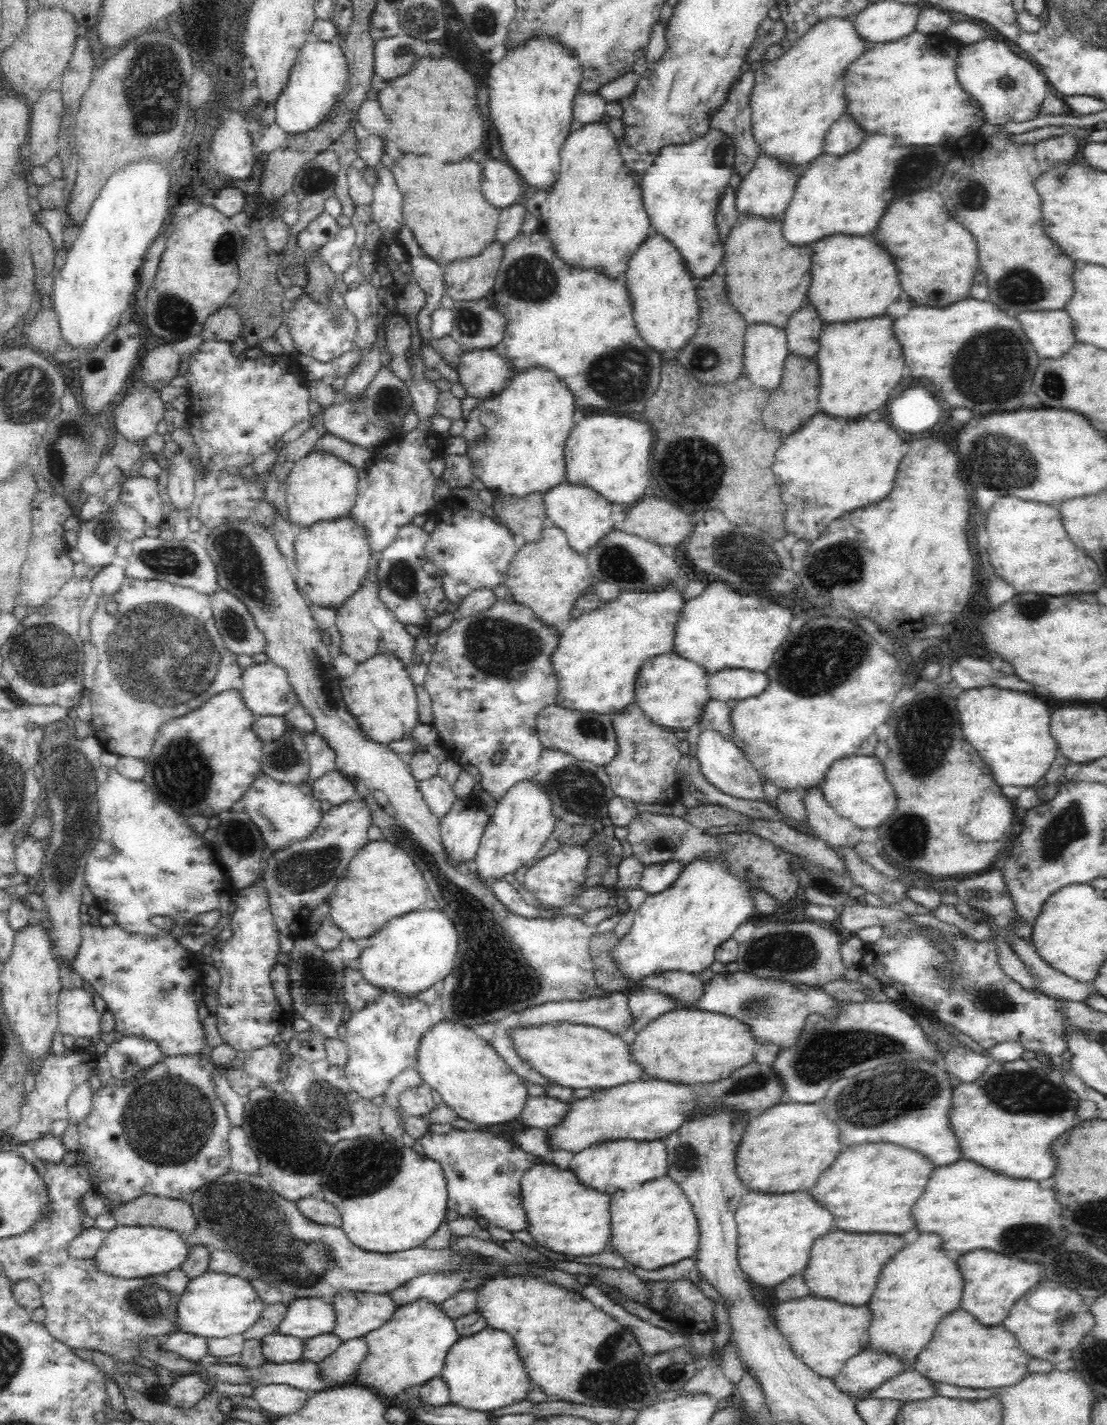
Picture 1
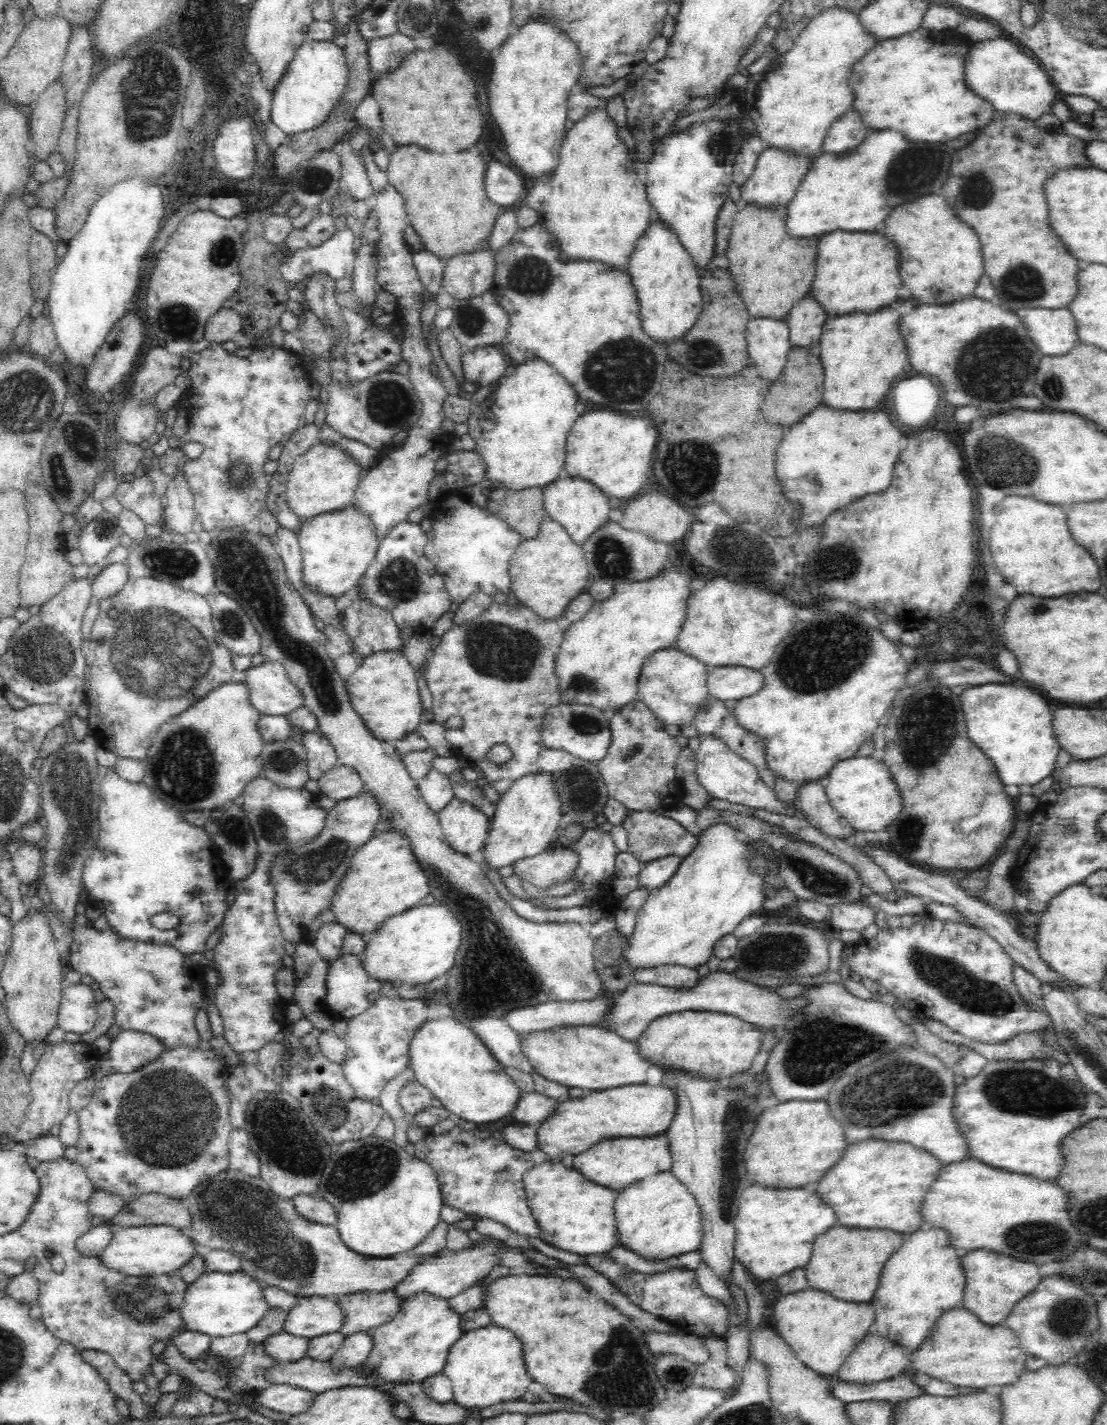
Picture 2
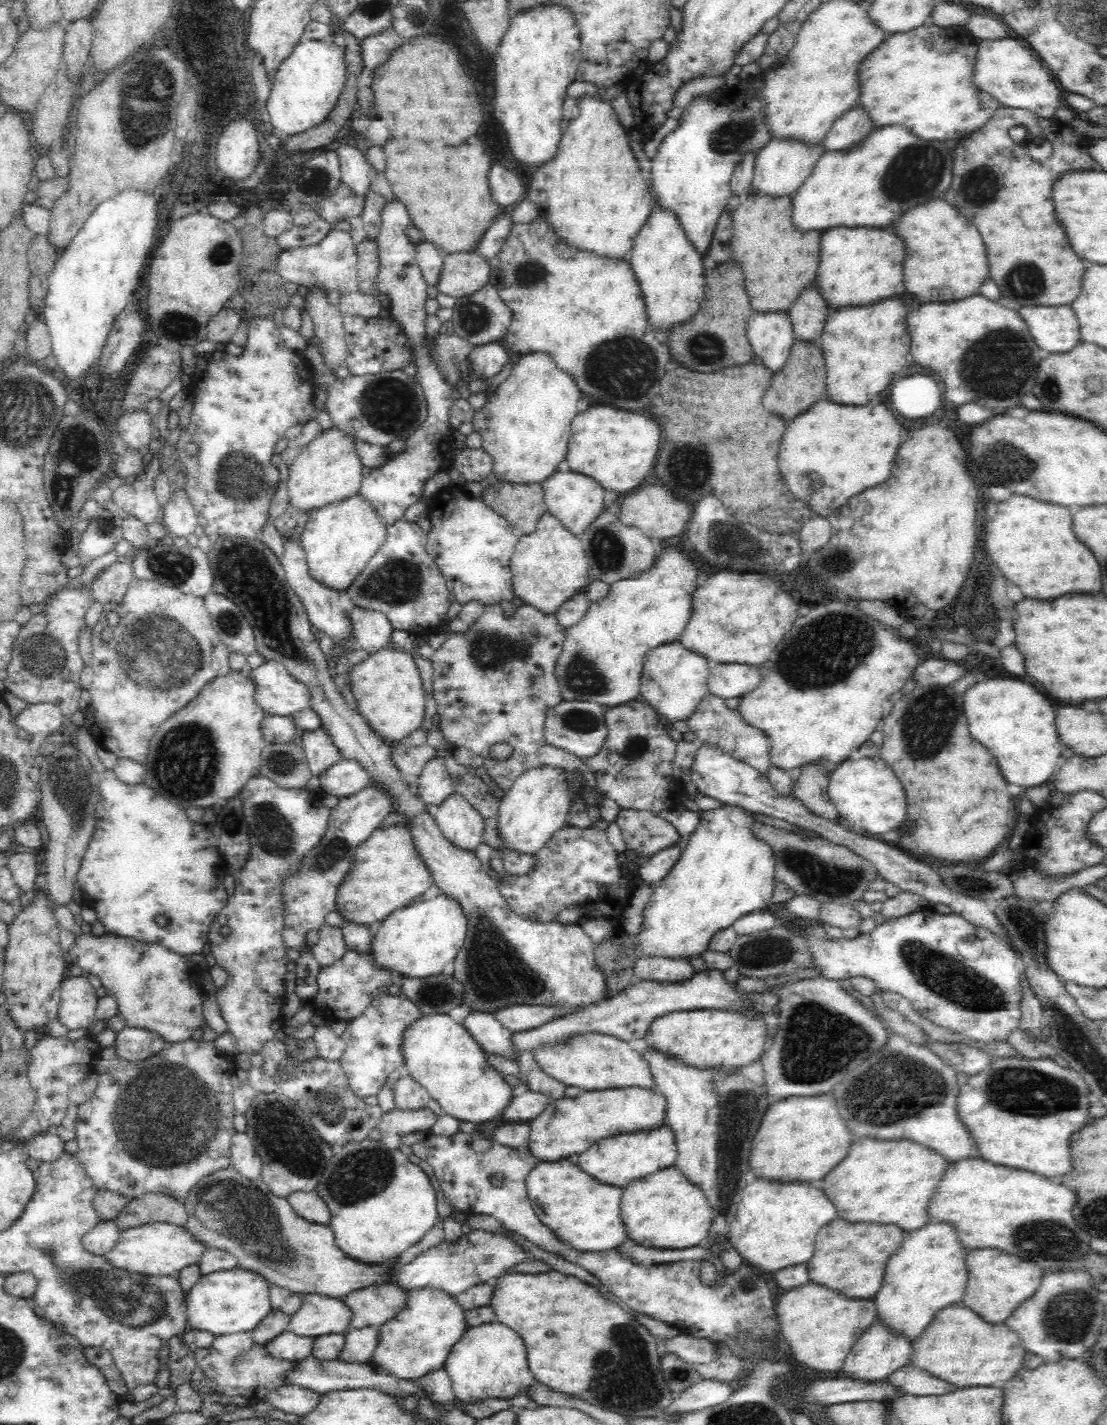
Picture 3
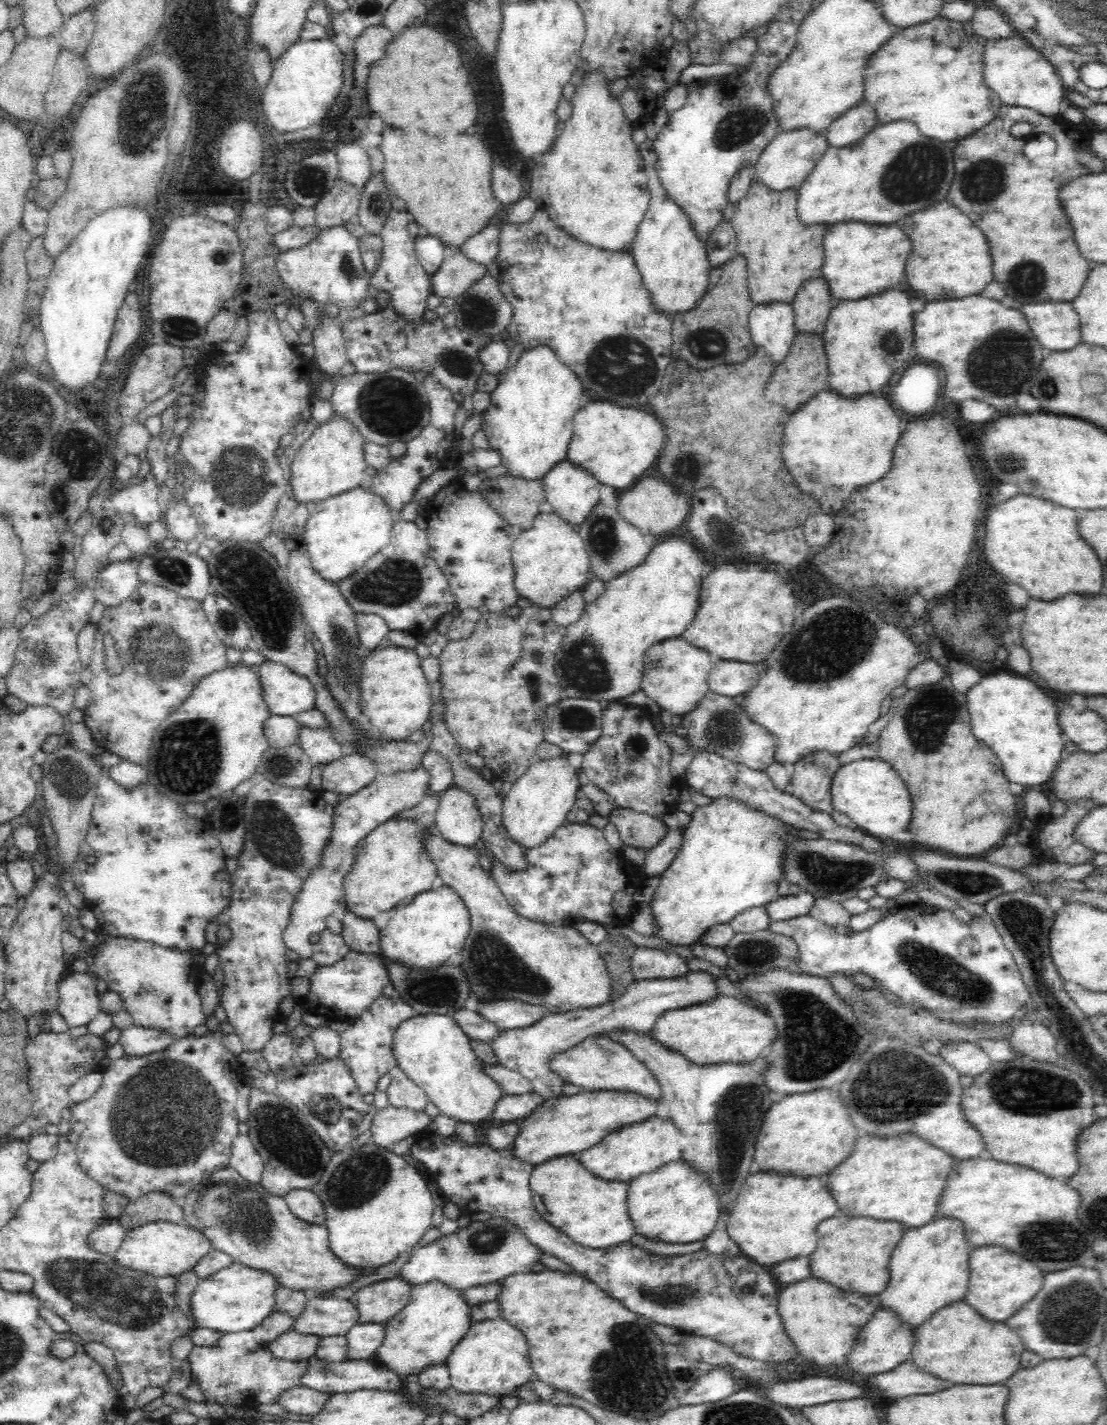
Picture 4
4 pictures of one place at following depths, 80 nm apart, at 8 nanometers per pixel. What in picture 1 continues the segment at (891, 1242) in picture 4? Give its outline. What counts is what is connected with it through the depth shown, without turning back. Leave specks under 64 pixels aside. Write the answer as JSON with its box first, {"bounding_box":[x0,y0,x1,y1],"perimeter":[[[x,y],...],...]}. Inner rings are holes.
{"bounding_box":[803,1230,905,1307],"perimeter":[[[831,1230],[812,1245],[808,1266],[803,1279],[813,1296],[840,1304],[863,1307],[870,1300],[884,1265],[905,1246],[900,1235],[854,1234]]]}

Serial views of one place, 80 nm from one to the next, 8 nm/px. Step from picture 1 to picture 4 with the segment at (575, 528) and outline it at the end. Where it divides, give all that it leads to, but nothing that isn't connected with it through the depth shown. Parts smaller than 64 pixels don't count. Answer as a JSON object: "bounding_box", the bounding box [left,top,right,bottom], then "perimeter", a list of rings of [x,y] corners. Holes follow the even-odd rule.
{"bounding_box":[541,460,600,526],"perimeter":[[[568,460],[558,464],[541,480],[546,496],[546,509],[555,513],[569,526],[580,526],[590,516],[592,510],[600,504],[600,486],[589,472],[574,467]]]}

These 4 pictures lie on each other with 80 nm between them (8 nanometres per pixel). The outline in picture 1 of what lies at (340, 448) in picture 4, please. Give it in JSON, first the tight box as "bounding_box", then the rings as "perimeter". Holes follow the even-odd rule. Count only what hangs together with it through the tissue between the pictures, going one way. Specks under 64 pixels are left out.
{"bounding_box":[286,453,358,528],"perimeter":[[[313,453],[302,458],[290,472],[286,489],[287,518],[293,526],[306,528],[314,524],[351,517],[357,500],[358,472],[334,455]]]}

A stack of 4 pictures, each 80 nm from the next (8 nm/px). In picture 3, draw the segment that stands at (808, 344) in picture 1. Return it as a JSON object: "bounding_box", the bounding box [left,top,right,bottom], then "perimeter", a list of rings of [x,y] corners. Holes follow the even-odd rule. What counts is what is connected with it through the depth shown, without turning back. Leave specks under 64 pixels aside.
{"bounding_box":[787,286,830,344],"perimeter":[[[815,286],[804,288],[787,312],[794,340],[820,344],[830,312]]]}

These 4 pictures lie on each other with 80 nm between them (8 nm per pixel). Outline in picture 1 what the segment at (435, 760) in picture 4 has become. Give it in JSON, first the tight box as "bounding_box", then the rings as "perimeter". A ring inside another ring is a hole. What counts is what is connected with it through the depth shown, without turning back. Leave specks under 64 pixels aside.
{"bounding_box":[418,776,457,821],"perimeter":[[[434,776],[428,780],[418,782],[419,791],[430,812],[440,821],[452,810],[452,805],[457,798],[452,785],[442,777]]]}

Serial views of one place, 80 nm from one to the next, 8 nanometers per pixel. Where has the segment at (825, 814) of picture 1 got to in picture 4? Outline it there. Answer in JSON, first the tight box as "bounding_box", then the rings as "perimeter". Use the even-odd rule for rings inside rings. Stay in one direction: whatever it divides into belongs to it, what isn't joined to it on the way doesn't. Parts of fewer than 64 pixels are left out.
{"bounding_box":[791,752,840,814],"perimeter":[[[816,752],[808,754],[804,759],[800,759],[794,766],[794,775],[791,776],[792,796],[799,798],[806,806],[825,814],[834,814],[829,786],[836,769],[840,766],[838,755],[827,752]]]}

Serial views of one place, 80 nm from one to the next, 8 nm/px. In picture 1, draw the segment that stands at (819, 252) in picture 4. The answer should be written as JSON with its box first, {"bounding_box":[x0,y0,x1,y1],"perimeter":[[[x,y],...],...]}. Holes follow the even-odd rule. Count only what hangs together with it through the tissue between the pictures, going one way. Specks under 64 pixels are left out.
{"bounding_box":[723,216,812,328],"perimeter":[[[737,216],[736,224],[731,228],[730,235],[723,243],[723,262],[727,270],[723,278],[725,299],[748,325],[768,324],[772,327],[784,328],[792,314],[806,303],[812,247],[790,246],[783,236],[780,220]]]}

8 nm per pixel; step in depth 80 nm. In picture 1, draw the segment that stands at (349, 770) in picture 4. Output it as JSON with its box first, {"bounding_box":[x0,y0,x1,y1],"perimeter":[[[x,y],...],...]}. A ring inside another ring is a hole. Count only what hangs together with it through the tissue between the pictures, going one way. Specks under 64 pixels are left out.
{"bounding_box":[312,770,354,806],"perimeter":[[[337,770],[317,778],[312,784],[313,797],[332,806],[347,802],[354,791],[353,786]]]}

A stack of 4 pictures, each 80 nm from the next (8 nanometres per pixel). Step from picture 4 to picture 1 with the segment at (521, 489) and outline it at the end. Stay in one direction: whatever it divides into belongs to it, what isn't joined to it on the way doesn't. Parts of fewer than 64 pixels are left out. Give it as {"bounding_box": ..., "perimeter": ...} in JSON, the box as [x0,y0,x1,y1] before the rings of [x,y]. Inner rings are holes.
{"bounding_box":[492,492,549,543],"perimeter":[[[538,492],[524,497],[496,497],[492,505],[494,515],[510,529],[514,536],[522,536],[527,543],[540,542],[549,521],[543,496]]]}

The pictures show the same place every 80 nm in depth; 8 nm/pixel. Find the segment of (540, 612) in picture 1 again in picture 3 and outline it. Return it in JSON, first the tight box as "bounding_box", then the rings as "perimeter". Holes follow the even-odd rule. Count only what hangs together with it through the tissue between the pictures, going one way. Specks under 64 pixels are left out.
{"bounding_box":[510,514,590,615],"perimeter":[[[544,514],[532,534],[520,535],[511,554],[510,569],[513,589],[524,605],[532,606],[545,615],[555,615],[564,601],[582,593],[590,582],[589,564],[579,537],[574,536],[560,520]]]}

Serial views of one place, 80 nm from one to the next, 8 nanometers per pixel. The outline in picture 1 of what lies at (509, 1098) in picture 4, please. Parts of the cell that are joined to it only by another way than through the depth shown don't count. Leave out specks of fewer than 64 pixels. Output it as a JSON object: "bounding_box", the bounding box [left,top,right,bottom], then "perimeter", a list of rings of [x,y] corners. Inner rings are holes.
{"bounding_box":[522,1096,570,1128],"perimeter":[[[530,1096],[522,1112],[522,1120],[529,1128],[558,1128],[570,1112],[570,1103],[550,1096]]]}

